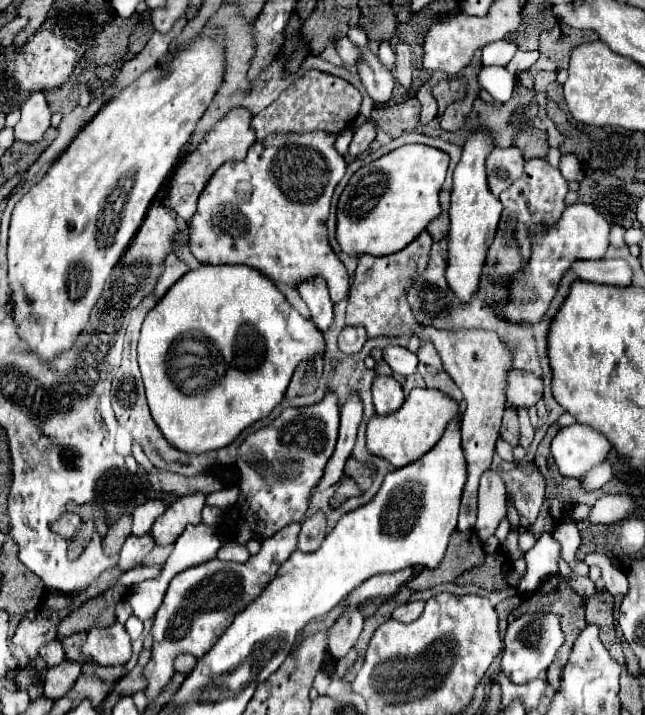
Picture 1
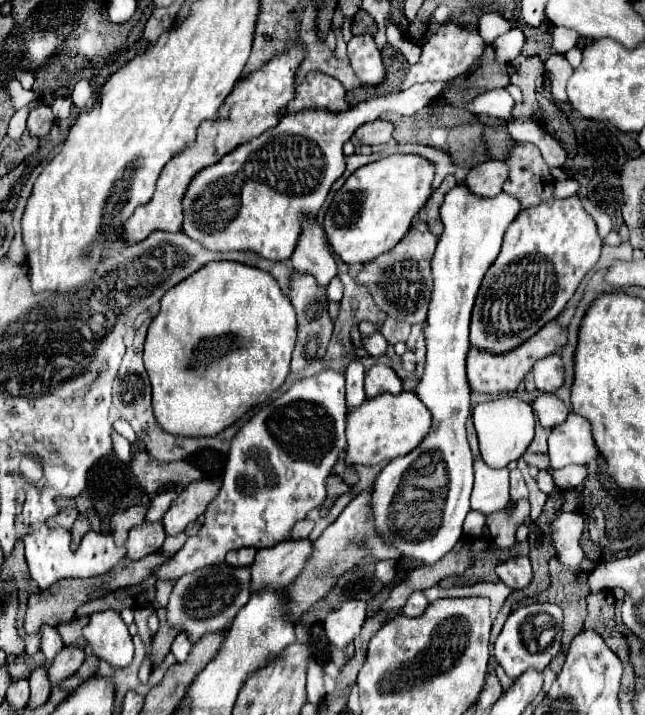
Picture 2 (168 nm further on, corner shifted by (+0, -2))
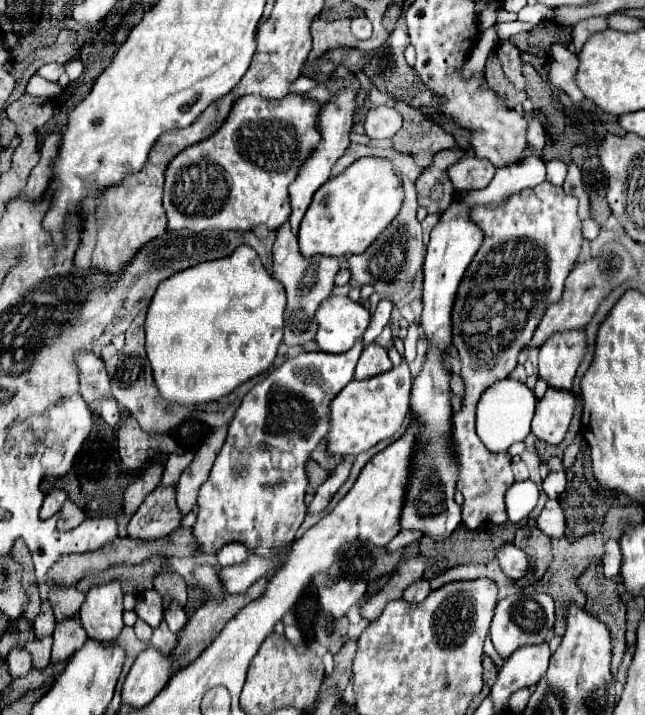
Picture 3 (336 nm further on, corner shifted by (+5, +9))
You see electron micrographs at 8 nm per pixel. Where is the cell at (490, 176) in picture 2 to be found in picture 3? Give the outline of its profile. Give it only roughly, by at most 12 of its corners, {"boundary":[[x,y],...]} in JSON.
{"boundary":[[463,158],[449,168],[455,190],[485,188],[495,166],[485,158]]}

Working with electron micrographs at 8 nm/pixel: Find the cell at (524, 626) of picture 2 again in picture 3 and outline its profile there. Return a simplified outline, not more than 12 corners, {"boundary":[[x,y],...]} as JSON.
{"boundary":[[549,594],[499,600],[491,640],[505,660],[543,644],[555,624]]}

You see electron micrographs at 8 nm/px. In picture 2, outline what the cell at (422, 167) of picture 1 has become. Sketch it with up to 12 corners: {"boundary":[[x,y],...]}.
{"boundary":[[390,155],[354,171],[324,231],[342,263],[394,249],[434,165]]}

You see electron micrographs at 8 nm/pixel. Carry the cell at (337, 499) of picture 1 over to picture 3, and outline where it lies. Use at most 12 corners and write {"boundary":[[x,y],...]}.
{"boundary":[[315,460],[307,464],[309,486],[313,490],[329,478]]}

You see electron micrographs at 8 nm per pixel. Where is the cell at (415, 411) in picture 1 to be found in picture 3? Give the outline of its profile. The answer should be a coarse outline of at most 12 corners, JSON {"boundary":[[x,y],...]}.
{"boundary":[[407,364],[351,380],[331,402],[327,450],[357,456],[409,412]]}

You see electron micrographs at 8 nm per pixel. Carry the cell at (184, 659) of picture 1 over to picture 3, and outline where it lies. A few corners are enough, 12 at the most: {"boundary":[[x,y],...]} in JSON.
{"boundary":[[177,602],[165,612],[165,622],[173,634],[187,624],[187,614]]}

